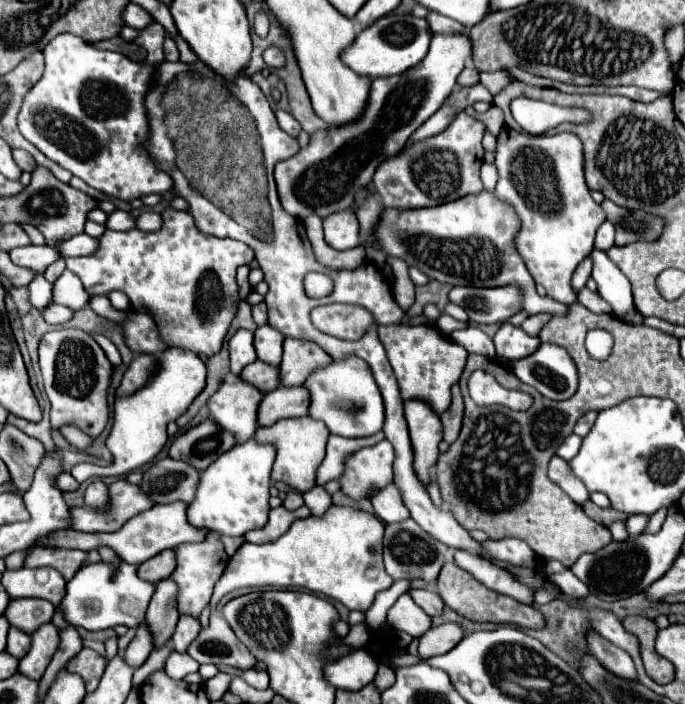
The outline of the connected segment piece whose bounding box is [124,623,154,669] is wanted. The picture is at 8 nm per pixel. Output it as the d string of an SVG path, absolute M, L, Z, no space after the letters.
M142 623L138 629L136 629L136 637L130 641L124 657L126 657L126 663L132 667L132 669L138 669L144 665L144 661L148 659L150 651L152 651L152 637L150 637L150 631L146 629L146 625Z

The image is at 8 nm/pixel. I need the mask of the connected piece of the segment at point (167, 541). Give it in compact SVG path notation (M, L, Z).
M170 503L170 505L154 505L146 513L138 513L136 517L126 521L114 533L76 533L76 531L64 529L64 531L48 533L46 537L42 537L38 541L46 543L46 545L54 545L54 547L82 549L82 551L92 551L92 549L98 549L98 547L106 545L106 547L114 549L114 553L122 561L132 563L132 565L140 565L140 563L152 559L154 555L166 551L166 549L176 549L182 543L202 541L206 533L208 533L206 529L196 529L196 527L188 525L188 521L186 521L186 505L184 503Z

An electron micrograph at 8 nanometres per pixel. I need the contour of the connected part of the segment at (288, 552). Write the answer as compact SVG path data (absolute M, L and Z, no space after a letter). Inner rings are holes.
M332 505L322 517L310 515L306 519L296 519L280 539L266 543L266 545L244 543L236 551L236 555L228 561L224 575L220 577L220 581L214 587L214 593L210 599L210 611L212 613L216 611L218 601L226 593L230 593L238 587L262 587L262 585L304 587L308 591L324 593L336 601L340 601L348 609L366 611L372 605L374 595L392 585L392 577L384 571L384 563L382 563L382 535L384 535L384 523L376 515L364 513L358 509L350 509L350 507Z

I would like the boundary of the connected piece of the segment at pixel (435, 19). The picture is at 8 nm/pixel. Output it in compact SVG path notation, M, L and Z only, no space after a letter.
M430 12L426 19L429 22L430 28L433 34L439 33L453 33L453 34L463 34L465 33L465 28L458 22L445 18L443 15Z

